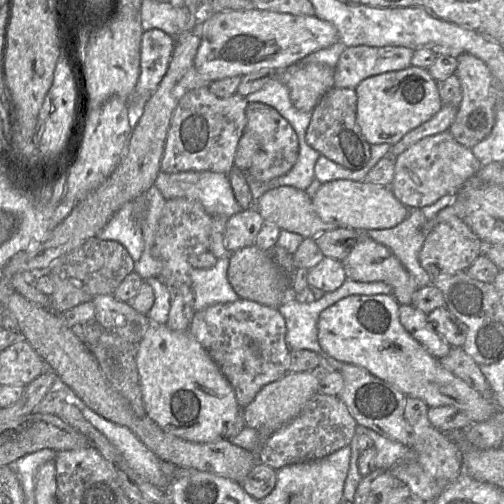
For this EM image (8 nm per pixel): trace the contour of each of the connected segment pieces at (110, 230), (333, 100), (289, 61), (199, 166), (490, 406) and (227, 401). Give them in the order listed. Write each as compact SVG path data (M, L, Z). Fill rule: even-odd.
M133 201L122 205L96 237L119 242L137 262L144 250L144 238L139 222L134 218L133 207Z
M332 88L325 93L312 110L306 131L307 144L329 160L350 170L362 169L370 159L370 144L356 121L357 94L355 89Z
M257 8L211 13L202 22L201 43L194 59L194 66L198 73L208 81L234 76L243 77L262 69L284 70L308 55L328 48L338 41L336 28L316 15L297 16Z
M208 87L187 92L173 111L167 133L160 171L212 171L228 174L234 167L239 140L246 125L246 98L238 93L218 98Z
M351 295L323 310L318 318L318 342L323 354L344 363L367 369L376 377L394 385L407 397L418 398L429 407L453 406L465 413L472 423L484 422L498 410L497 405L486 400L465 381L443 368L438 359L429 354L401 325L398 317L399 304L392 295Z
M152 323L137 346L136 365L139 373L140 388L145 412L147 416L151 418L163 431L171 435L195 443L213 442L223 437L224 431L228 427L228 424L235 419L240 411L242 411L242 408L237 402L235 390L231 383L224 376L218 365L210 357L204 347L188 332L188 330L174 331L171 330L166 324Z

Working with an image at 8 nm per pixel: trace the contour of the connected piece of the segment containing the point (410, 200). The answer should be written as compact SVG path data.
M449 131L441 132L421 139L396 157L390 189L408 209L421 209L446 195L457 195L469 186L481 167L472 149L459 144Z

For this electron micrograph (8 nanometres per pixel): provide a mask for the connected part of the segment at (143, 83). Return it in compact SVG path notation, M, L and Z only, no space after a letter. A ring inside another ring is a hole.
M160 29L144 31L140 46L140 74L134 96L151 96L167 72L174 39Z

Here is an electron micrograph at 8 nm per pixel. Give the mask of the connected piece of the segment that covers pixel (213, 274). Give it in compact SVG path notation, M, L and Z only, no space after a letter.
M222 257L217 259L216 264L208 269L192 268L191 281L194 293L194 310L200 311L208 306L215 304L231 303L239 299L231 287L227 278L227 269L229 265L229 258Z

